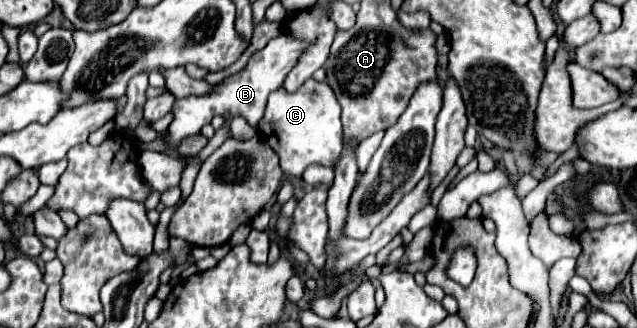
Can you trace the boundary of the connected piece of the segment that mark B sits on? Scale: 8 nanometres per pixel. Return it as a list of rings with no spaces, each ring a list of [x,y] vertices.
[[[280,34],[280,36],[272,38],[266,44],[264,50],[256,52],[242,72],[238,72],[238,74],[226,78],[224,82],[220,82],[210,96],[190,96],[190,98],[176,100],[174,108],[172,108],[172,116],[174,118],[172,118],[172,122],[170,122],[170,126],[166,128],[166,134],[164,134],[164,142],[166,142],[164,154],[172,156],[172,158],[178,158],[178,160],[188,160],[178,150],[182,140],[200,134],[202,126],[206,126],[214,116],[224,114],[224,112],[230,112],[234,116],[246,118],[246,122],[258,132],[258,122],[264,116],[264,108],[266,108],[270,92],[278,90],[284,84],[286,74],[298,64],[300,56],[306,52],[308,46],[310,46],[308,40],[294,38],[292,34]]]

